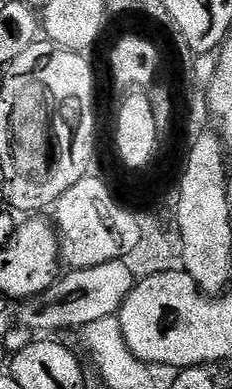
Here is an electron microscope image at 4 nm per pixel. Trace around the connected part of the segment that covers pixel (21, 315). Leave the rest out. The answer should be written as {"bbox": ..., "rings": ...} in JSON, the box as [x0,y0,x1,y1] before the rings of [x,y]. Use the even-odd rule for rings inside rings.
{"bbox":[16,258,136,331],"rings":[[[119,258],[97,267],[74,269],[60,276],[43,294],[24,298],[18,305],[16,322],[34,331],[55,331],[83,326],[118,314],[120,307],[135,285],[136,274]]]}

